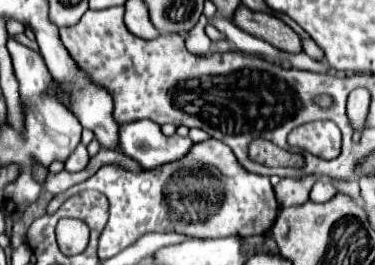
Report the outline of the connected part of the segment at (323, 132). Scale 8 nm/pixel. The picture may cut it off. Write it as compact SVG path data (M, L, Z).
M311 122L295 128L287 136L287 144L307 150L315 156L333 159L340 154L342 135L333 122Z

